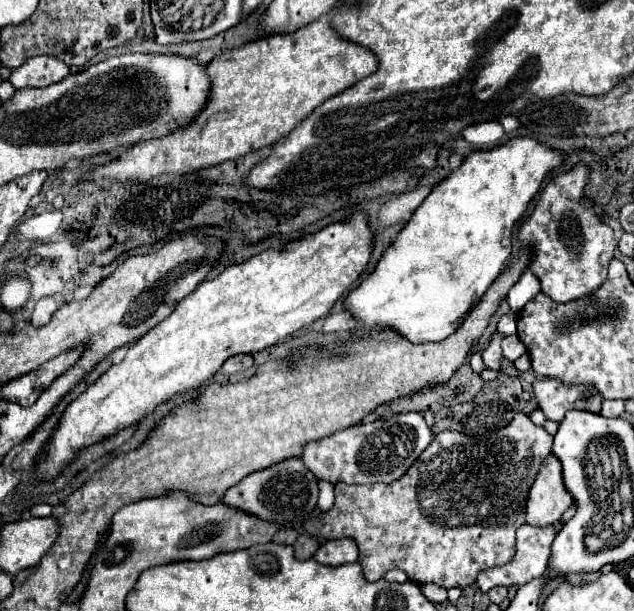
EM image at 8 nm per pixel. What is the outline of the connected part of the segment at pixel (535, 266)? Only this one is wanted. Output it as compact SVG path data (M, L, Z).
M577 163L569 171L549 179L533 213L517 233L521 247L531 251L529 269L541 281L541 291L555 303L569 303L599 289L617 245L613 229L597 217L585 197L589 173L589 165Z

